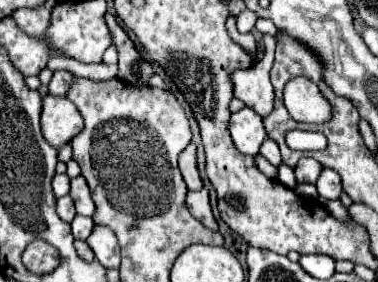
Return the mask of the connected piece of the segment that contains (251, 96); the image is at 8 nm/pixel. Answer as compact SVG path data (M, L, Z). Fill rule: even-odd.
M264 35L264 57L252 69L234 71L232 85L234 97L238 97L246 107L254 109L260 117L266 117L274 109L274 89L270 83L270 69L274 63L277 39Z

